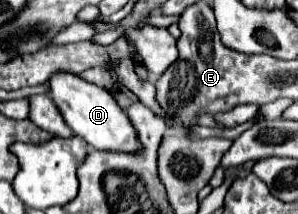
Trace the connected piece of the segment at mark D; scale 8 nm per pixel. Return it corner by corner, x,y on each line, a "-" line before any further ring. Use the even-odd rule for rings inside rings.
56,73
50,79
50,97
62,111
64,121
68,127
86,139
88,145
92,145
98,151
118,151
118,153
140,153
142,145
138,141
136,129
132,127
132,121
128,115
120,109
116,99
112,97
110,91
92,85
78,75
68,75
68,73

